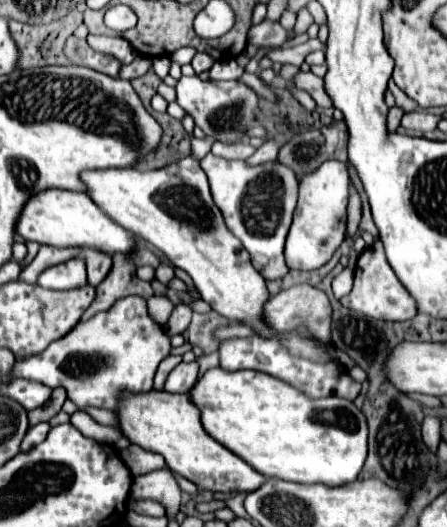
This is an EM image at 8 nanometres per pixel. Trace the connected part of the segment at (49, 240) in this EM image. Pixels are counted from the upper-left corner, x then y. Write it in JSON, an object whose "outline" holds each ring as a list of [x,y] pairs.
{"outline":[[[44,189],[32,201],[26,201],[22,217],[18,217],[18,235],[26,241],[54,247],[96,247],[104,253],[134,253],[138,247],[136,235],[116,225],[92,199],[84,193],[68,189]]]}

